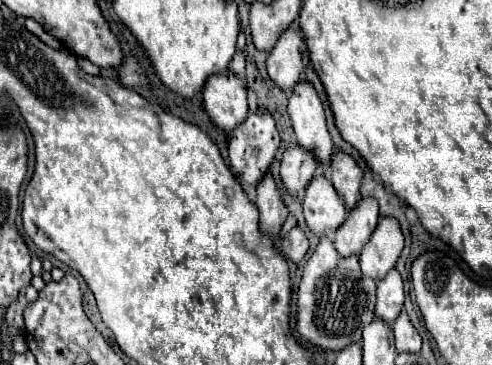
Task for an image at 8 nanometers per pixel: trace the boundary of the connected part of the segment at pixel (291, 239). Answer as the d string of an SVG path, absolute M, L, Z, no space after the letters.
M295 227L295 229L289 231L287 237L283 237L279 251L283 253L285 259L291 259L293 263L299 263L299 261L305 257L307 247L309 247L307 237L299 231L299 227Z

